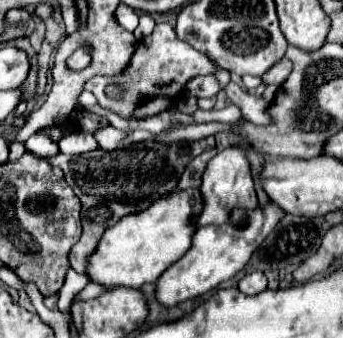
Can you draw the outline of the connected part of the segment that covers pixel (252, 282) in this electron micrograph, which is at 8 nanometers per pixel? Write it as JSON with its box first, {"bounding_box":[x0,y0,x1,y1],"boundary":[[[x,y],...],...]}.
{"bounding_box":[237,270,267,296],"boundary":[[[253,270],[253,272],[245,274],[245,276],[239,280],[237,288],[239,288],[243,294],[253,296],[253,294],[259,294],[259,292],[263,292],[263,290],[267,288],[267,278],[265,278],[265,274],[263,274],[261,270]]]}

